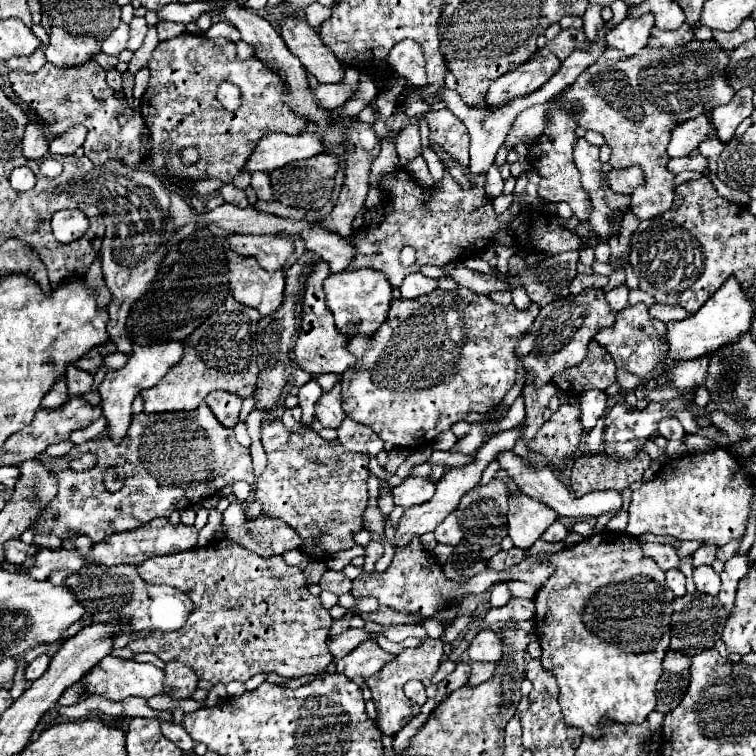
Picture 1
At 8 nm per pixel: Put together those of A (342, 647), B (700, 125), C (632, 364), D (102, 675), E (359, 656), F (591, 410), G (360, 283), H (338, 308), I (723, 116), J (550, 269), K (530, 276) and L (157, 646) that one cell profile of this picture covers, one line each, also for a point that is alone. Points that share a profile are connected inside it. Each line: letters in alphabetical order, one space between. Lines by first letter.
A
B
C
D
E
F
G H
I
J K
L

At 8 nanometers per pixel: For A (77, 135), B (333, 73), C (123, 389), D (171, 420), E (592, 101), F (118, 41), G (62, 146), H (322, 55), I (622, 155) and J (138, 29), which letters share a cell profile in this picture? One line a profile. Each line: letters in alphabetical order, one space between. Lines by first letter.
A G
B H
C
D
E I
F
J

